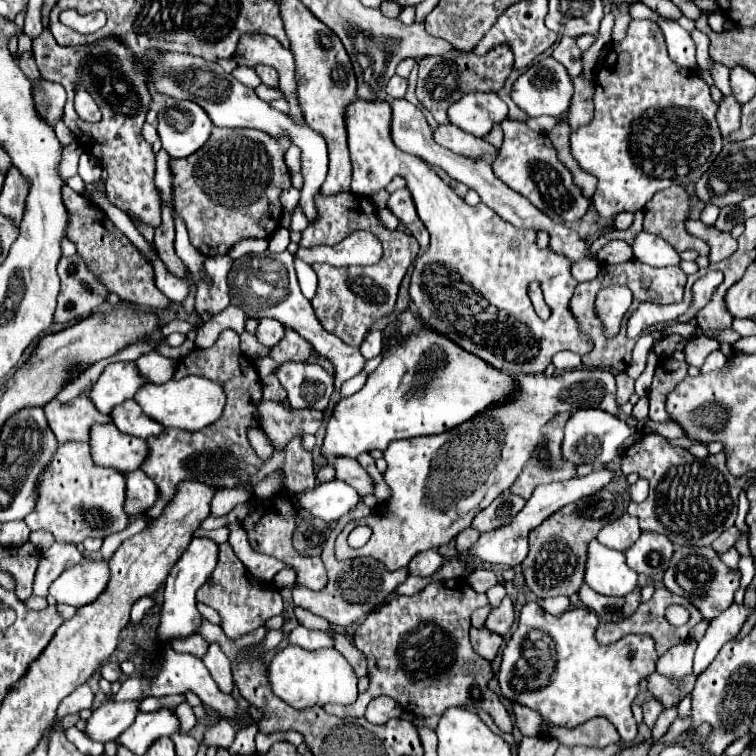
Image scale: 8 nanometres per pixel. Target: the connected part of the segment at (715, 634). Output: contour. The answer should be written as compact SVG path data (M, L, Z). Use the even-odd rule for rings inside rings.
M735 603L733 607L729 607L727 611L723 611L719 617L711 621L705 637L699 641L699 647L695 651L695 669L693 669L695 675L705 671L705 667L715 659L719 649L739 633L743 621L751 613L753 609Z

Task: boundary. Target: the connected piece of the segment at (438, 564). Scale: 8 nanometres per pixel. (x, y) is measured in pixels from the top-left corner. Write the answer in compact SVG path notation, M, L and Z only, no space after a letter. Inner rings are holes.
M435 549L421 551L419 555L415 555L415 559L411 559L411 563L409 563L409 575L427 579L433 573L437 573L445 563L447 563L447 559L441 553L437 553Z

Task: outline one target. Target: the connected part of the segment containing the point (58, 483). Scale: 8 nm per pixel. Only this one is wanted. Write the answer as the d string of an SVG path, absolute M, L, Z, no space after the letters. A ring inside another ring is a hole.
M61 443L37 481L35 511L25 519L31 531L49 531L55 541L81 543L85 537L107 537L125 529L127 513L123 511L123 473L111 467L91 463L87 443Z

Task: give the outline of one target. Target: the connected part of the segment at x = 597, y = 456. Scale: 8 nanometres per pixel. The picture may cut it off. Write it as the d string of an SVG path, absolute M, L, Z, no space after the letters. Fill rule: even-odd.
M579 409L571 415L571 419L565 425L565 439L563 439L563 457L579 463L591 463L591 465L603 465L617 457L619 445L623 445L625 439L635 437L637 429L629 427L623 419L605 413L601 409Z

